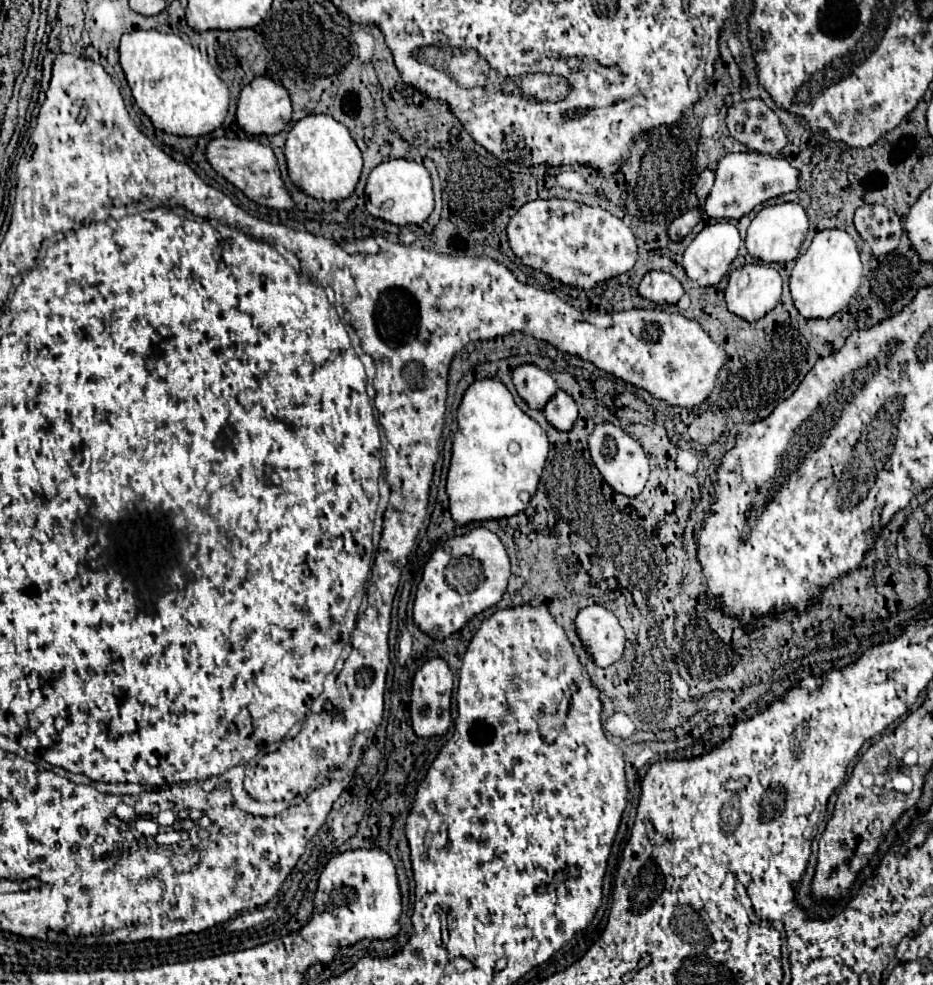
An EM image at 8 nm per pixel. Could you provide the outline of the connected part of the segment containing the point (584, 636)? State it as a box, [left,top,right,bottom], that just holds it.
[575,606,625,668]

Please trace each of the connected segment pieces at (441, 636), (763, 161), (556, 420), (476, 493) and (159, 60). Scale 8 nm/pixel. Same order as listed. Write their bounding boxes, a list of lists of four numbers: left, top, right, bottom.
[[413,528,509,640],[703,152,801,220],[543,390,577,432],[446,380,549,526],[119,30,229,136]]

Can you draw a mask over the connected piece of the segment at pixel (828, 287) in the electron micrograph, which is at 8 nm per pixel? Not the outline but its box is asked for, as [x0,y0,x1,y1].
[791,228,863,318]

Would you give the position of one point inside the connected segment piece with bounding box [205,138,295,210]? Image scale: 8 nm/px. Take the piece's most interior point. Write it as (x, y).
(250, 166)

